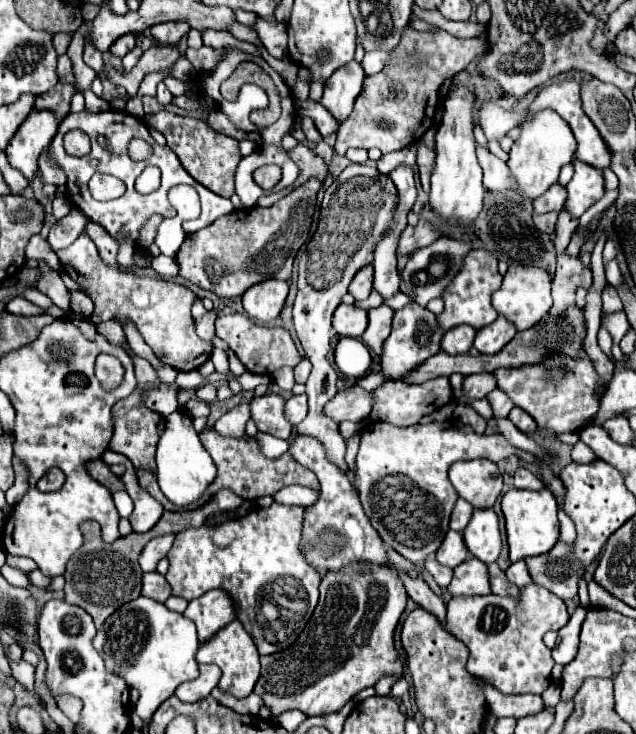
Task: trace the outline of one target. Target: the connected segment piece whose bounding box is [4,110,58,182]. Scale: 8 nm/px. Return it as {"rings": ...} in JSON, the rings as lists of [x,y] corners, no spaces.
{"rings":[[[48,110],[32,112],[12,136],[12,142],[6,146],[6,156],[12,168],[20,170],[28,182],[38,174],[38,156],[46,148],[58,130],[56,116]]]}

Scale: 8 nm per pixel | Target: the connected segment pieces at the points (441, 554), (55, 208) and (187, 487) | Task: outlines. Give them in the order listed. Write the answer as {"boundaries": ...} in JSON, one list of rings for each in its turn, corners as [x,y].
{"boundaries":[[[[448,530],[440,550],[436,552],[436,560],[448,568],[456,568],[458,564],[462,564],[464,560],[468,558],[468,550],[466,550],[466,544],[462,540],[462,534],[460,532],[454,532],[454,530]]],[[[56,197],[52,202],[52,214],[56,220],[62,219],[71,210],[71,205],[64,197]]],[[[176,410],[172,416],[166,416],[166,428],[158,442],[156,466],[158,466],[160,490],[176,506],[188,506],[196,502],[206,492],[206,488],[214,482],[216,464],[206,454],[198,438],[198,432],[192,426],[192,416],[186,410]]]]}

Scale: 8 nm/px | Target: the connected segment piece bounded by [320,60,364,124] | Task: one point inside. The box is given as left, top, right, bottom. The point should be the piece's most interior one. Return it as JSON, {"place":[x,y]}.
{"place":[344,85]}

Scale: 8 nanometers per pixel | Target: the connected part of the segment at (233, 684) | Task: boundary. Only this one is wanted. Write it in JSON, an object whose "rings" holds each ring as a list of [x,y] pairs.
{"rings":[[[238,620],[230,622],[210,642],[202,644],[198,654],[196,654],[196,660],[200,664],[216,664],[216,666],[220,666],[222,678],[220,678],[218,688],[224,694],[230,694],[234,698],[246,698],[254,690],[254,684],[256,684],[258,676],[260,676],[258,650],[256,650],[256,646],[252,642],[252,636],[242,628],[242,624]]]}

